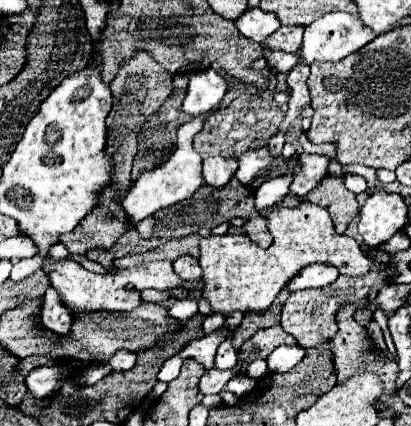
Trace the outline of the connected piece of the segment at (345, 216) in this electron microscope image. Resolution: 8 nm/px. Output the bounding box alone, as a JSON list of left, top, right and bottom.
[306,177,360,233]

